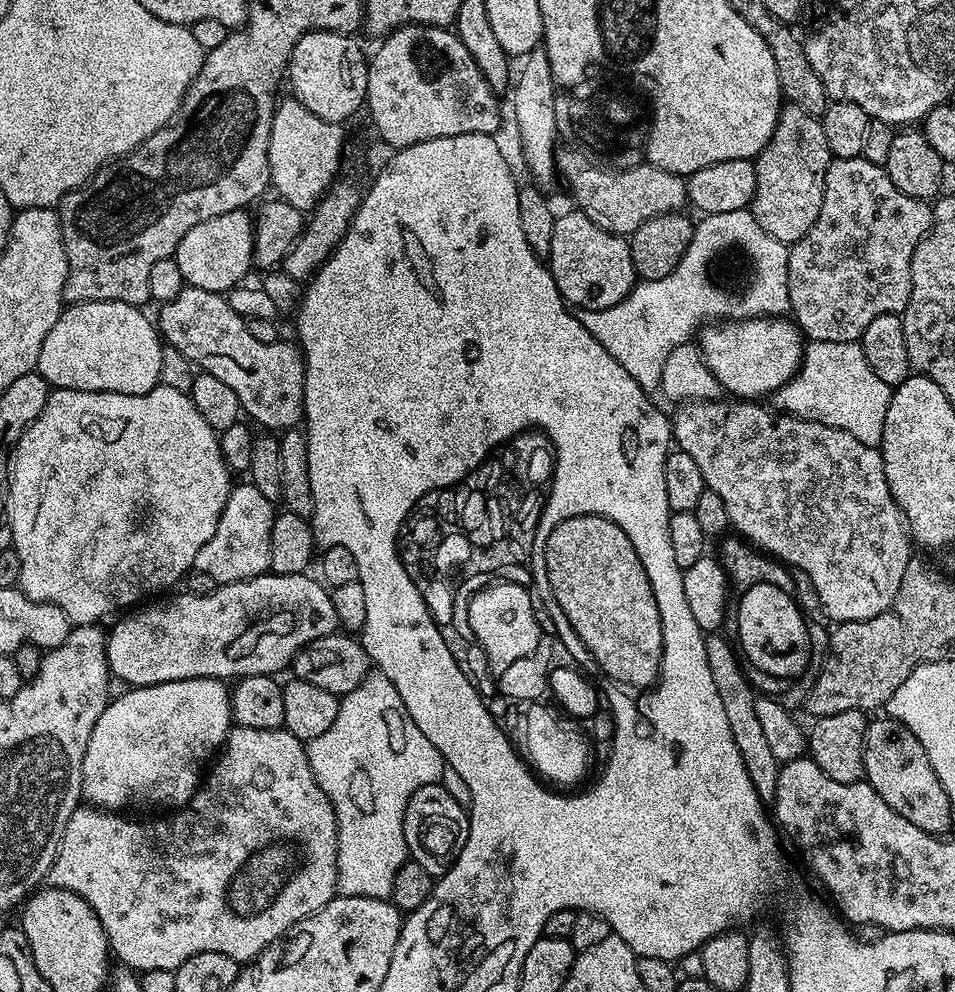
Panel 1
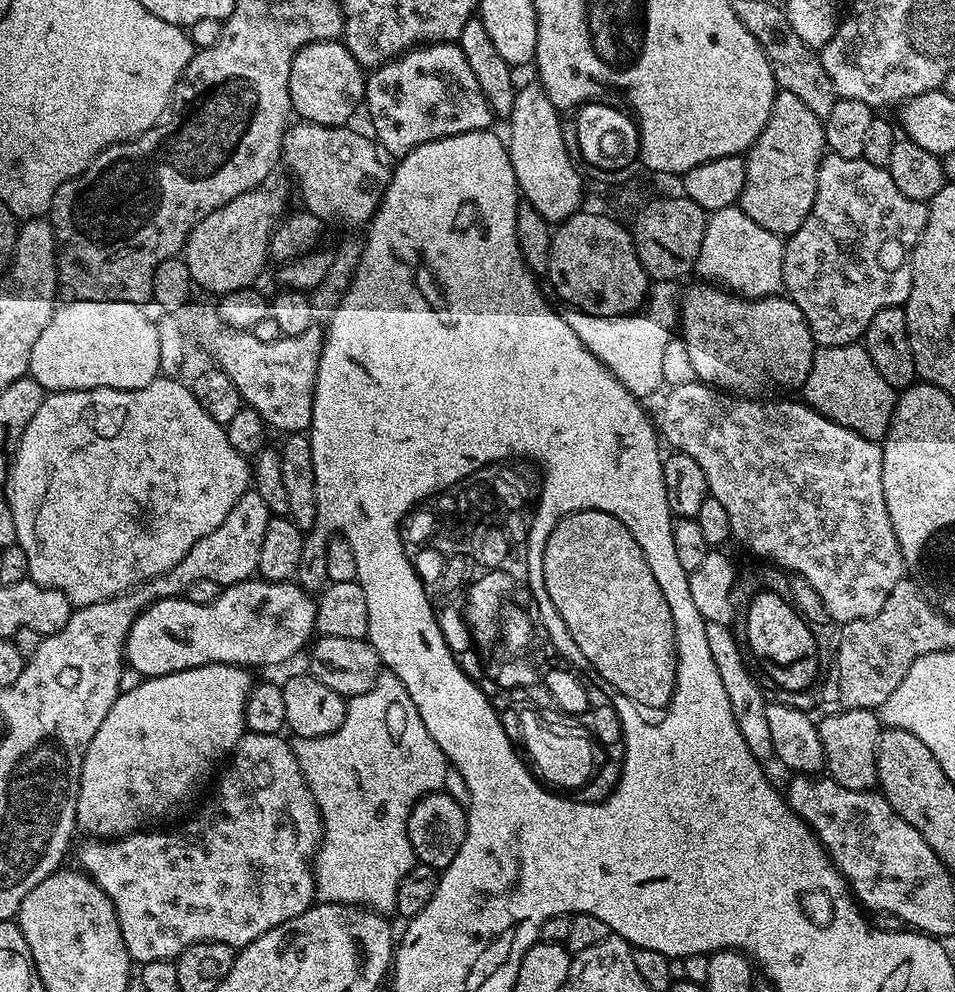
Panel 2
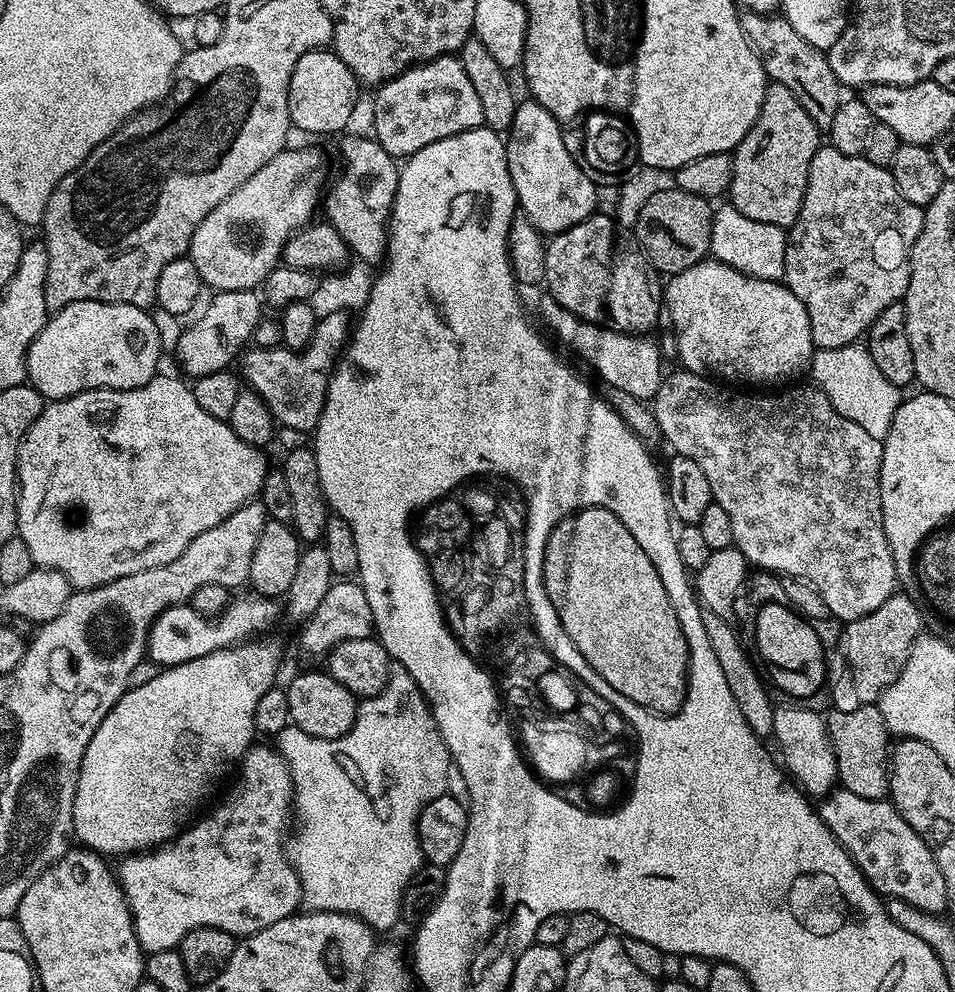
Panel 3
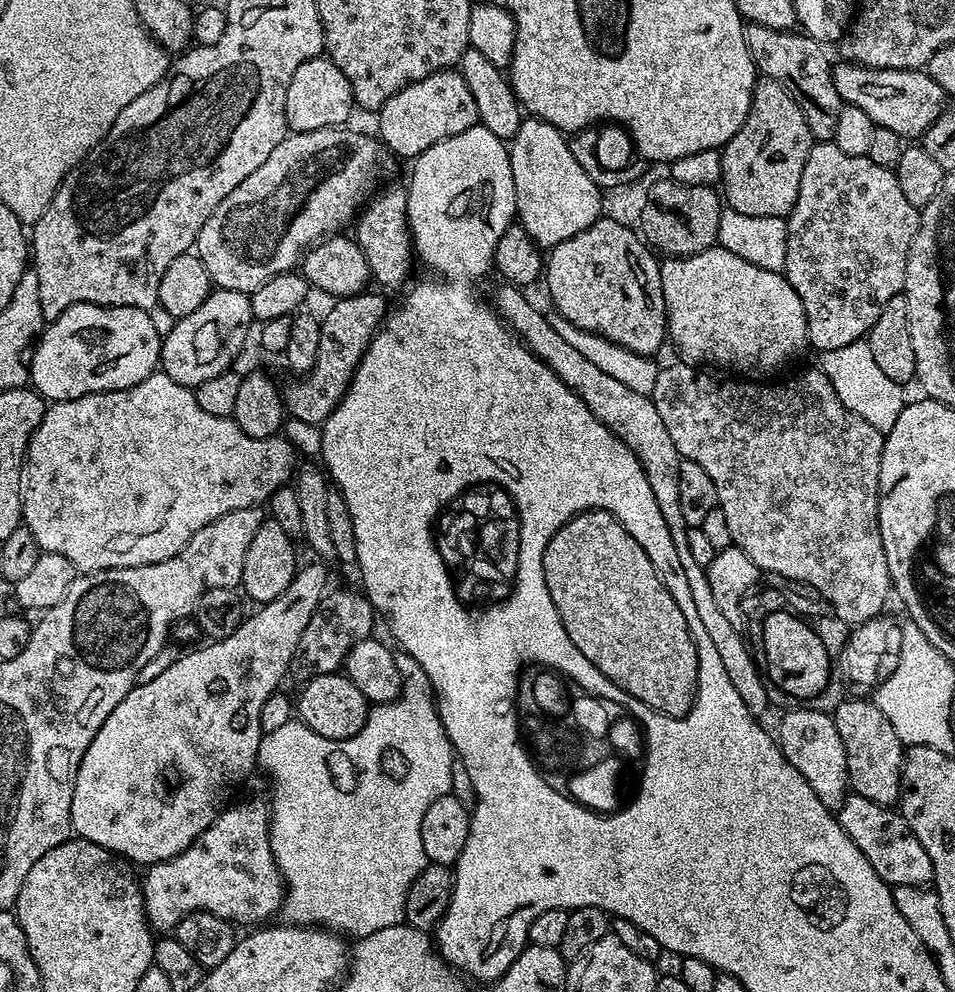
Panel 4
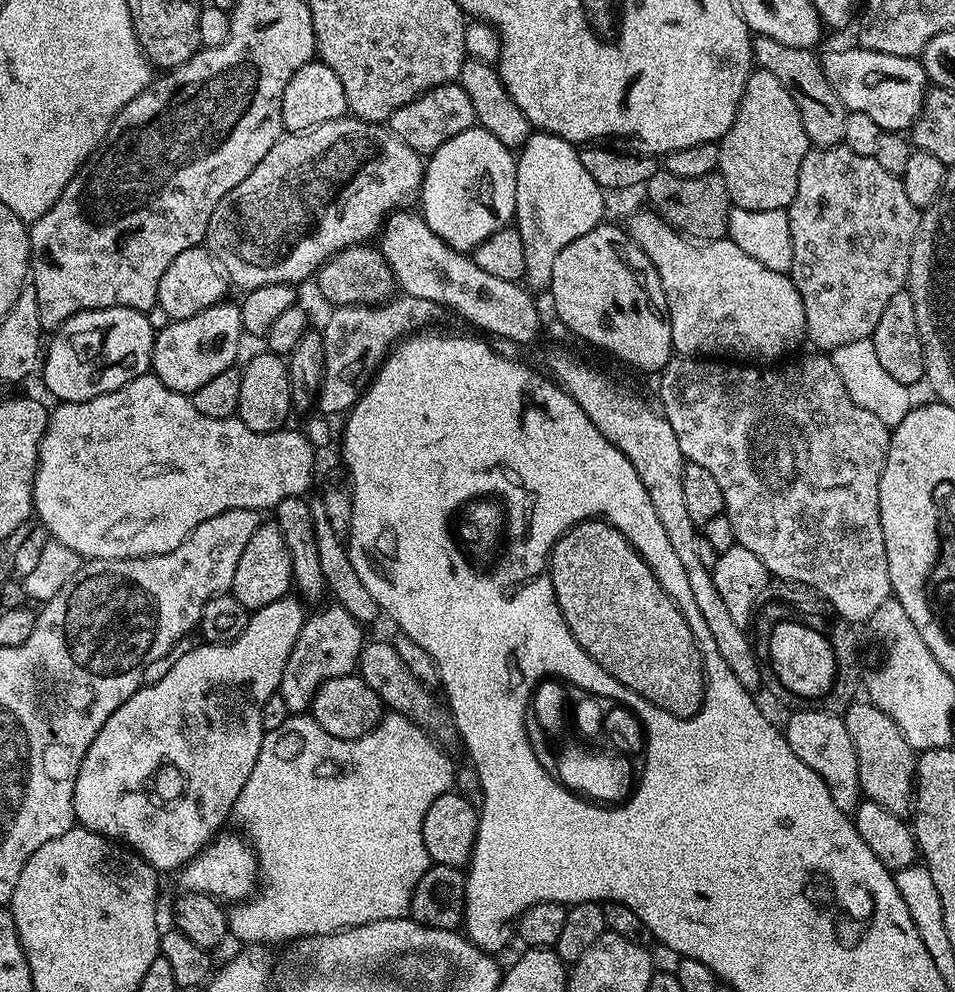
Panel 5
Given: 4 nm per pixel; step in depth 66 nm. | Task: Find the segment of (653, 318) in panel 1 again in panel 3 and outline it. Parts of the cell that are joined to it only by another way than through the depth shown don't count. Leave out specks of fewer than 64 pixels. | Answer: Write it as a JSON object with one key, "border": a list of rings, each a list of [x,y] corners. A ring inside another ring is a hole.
{"border":[[[731,206],[715,209],[712,218],[711,255],[734,270],[759,280],[783,281],[787,245],[788,234],[785,229],[770,226],[770,222],[754,222],[754,218],[738,214],[738,210]],[[544,294],[540,300],[540,316],[548,323],[547,331],[557,336],[564,344],[569,344],[608,386],[626,390],[626,394],[634,394],[634,398],[645,402],[651,401],[660,388],[662,371],[662,349],[655,339],[644,334],[615,332],[603,324],[592,324],[588,320],[578,318],[566,310],[553,296]]]}

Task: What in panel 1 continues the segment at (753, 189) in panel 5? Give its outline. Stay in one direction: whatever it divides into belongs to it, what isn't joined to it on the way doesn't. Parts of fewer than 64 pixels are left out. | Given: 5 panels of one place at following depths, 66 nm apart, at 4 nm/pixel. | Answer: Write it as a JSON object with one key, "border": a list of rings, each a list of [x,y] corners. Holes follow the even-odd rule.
{"border":[[[785,103],[780,109],[780,117],[774,126],[774,134],[760,155],[755,157],[756,189],[750,205],[752,216],[762,226],[770,238],[778,238],[778,242],[789,246],[796,244],[806,234],[814,222],[818,222],[818,214],[822,210],[822,198],[826,186],[826,170],[833,160],[830,146],[826,146],[826,134],[822,130],[820,120],[802,110],[797,104]]]}

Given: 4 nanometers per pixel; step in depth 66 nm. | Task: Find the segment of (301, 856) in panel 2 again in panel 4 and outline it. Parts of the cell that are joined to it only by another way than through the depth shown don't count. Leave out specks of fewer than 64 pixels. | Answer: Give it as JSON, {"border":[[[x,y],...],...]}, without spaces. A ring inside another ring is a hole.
{"border":[[[244,800],[241,804],[235,804],[225,808],[220,817],[189,848],[182,850],[182,854],[154,865],[155,871],[160,872],[160,888],[152,880],[143,881],[144,912],[153,929],[160,931],[161,928],[161,933],[171,933],[176,923],[191,912],[209,912],[236,926],[256,926],[261,922],[271,921],[268,919],[275,912],[277,915],[281,911],[286,885],[270,846],[269,805],[265,801],[263,804],[260,800]]]}

